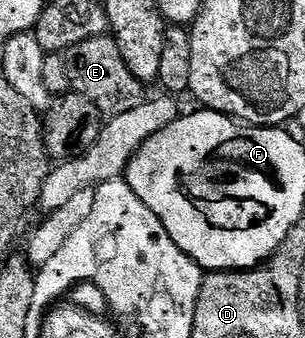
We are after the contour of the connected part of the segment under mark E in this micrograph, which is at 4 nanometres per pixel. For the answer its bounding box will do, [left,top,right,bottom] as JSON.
[63,34,146,117]

